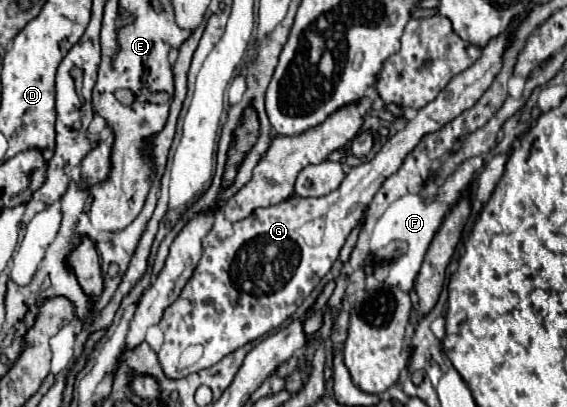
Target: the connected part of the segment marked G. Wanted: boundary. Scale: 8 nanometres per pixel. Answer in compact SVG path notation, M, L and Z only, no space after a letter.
M508 34L494 38L482 50L482 58L474 66L452 78L438 98L420 108L418 116L408 120L370 162L354 166L332 194L324 198L290 196L276 206L258 208L252 216L236 222L234 234L222 240L220 246L206 248L180 298L166 308L160 320L164 344L158 352L158 362L164 376L184 378L196 370L214 366L240 346L266 336L294 314L302 300L328 274L334 260L340 256L340 248L348 234L362 220L370 200L382 182L400 168L406 154L424 134L440 130L446 122L474 106L474 102L488 90L500 72L506 46Z

